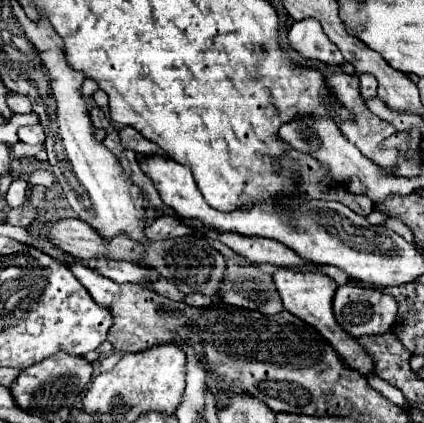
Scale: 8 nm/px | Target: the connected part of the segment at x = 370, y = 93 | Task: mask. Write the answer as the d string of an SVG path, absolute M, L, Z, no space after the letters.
M359 75L361 81L361 95L363 99L373 99L377 97L377 81L373 75Z

